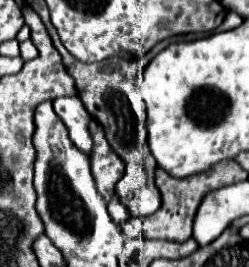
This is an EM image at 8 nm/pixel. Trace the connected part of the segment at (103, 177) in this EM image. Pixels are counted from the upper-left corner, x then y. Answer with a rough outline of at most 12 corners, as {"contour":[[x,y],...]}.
{"contour":[[89,124],[94,138],[94,178],[104,196],[114,196],[124,164],[108,146],[104,128]]}

